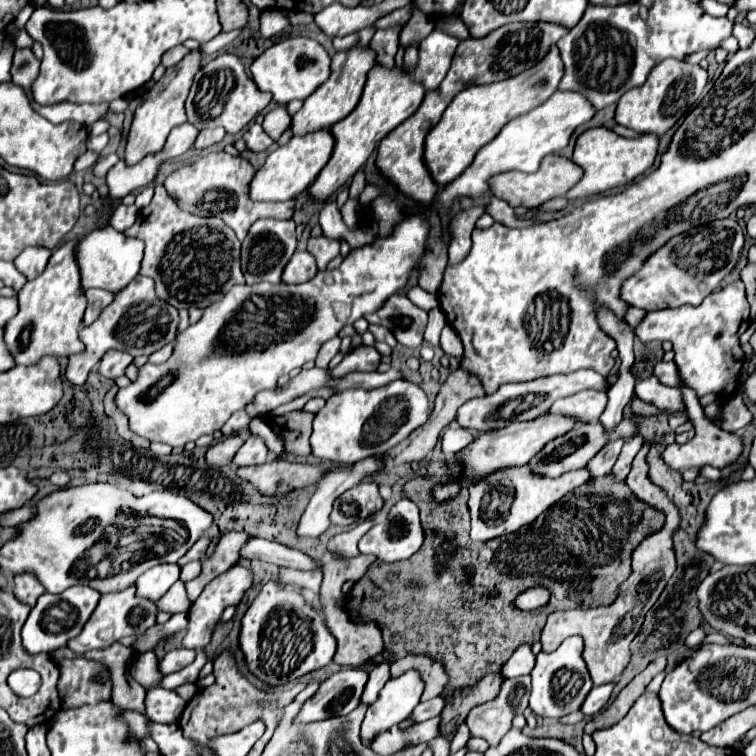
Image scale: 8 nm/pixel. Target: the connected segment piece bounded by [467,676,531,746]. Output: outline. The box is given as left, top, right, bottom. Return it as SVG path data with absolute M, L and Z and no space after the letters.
M531 676L507 678L493 702L479 704L469 712L467 726L471 730L471 736L481 736L491 746L497 746L499 740L509 732L511 720L517 714L523 714L523 710L527 708L529 690Z

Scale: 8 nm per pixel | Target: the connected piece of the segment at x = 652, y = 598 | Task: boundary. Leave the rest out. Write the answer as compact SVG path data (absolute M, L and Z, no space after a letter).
M645 442L643 448L639 450L639 454L635 456L633 468L631 468L625 482L633 490L633 494L637 494L637 498L641 498L643 502L649 502L651 506L657 506L657 510L661 510L667 516L665 528L659 530L657 534L651 534L649 538L645 538L637 546L637 550L633 552L635 572L621 584L619 596L611 606L599 606L599 608L591 608L591 610L559 610L559 612L553 612L553 614L549 614L547 624L543 628L543 634L541 634L542 650L545 652L552 652L569 636L581 636L583 642L585 642L583 660L585 660L585 666L587 666L595 686L613 682L623 674L623 670L629 664L629 644L631 644L631 640L639 634L639 630L643 626L643 620L645 620L645 614L657 602L657 598L661 596L665 584L669 582L669 578L675 572L673 534L679 528L679 510L667 498L665 490L655 486L649 480L649 464L645 460L649 448L651 448L651 442Z

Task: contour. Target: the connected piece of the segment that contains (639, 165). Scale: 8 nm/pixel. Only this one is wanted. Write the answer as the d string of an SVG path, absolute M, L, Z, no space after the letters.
M603 126L583 132L577 138L575 152L571 158L577 166L583 168L583 176L563 198L569 198L569 200L585 198L585 196L601 194L601 192L617 188L617 186L625 186L627 180L637 178L639 174L643 174L645 170L649 170L653 166L657 148L659 148L659 138L655 134L645 134L639 138L623 138Z

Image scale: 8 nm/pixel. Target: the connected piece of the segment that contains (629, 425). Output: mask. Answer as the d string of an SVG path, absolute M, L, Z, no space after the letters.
M623 418L613 430L607 430L605 426L601 426L601 422L587 422L587 424L581 424L577 426L577 430L571 430L569 434L565 434L563 438L555 438L553 442L549 442L545 446L545 450L541 450L541 454L537 454L533 458L533 462L529 462L529 466L539 472L539 474L545 474L545 476L561 476L569 470L577 470L581 466L587 466L589 460L603 448L607 446L609 442L613 440L627 440L631 436L637 434L637 424L631 420L631 418Z

